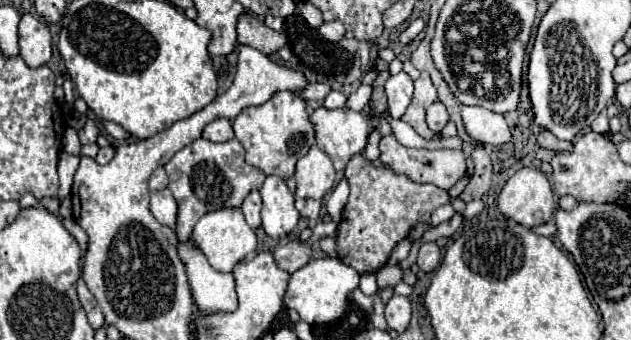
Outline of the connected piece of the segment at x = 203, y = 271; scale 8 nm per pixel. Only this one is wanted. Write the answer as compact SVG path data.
M192 241L178 245L180 257L186 265L188 281L194 295L194 305L200 313L234 311L236 291L232 273L220 273L210 267L206 257L194 247Z

